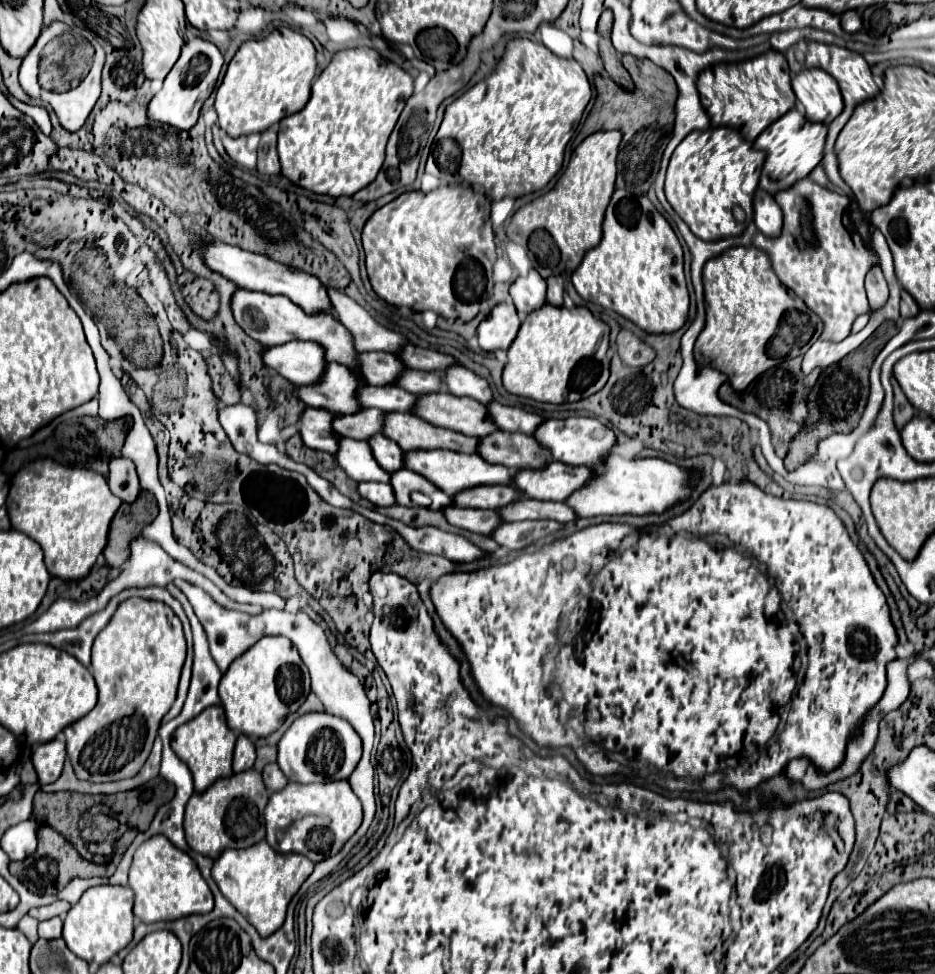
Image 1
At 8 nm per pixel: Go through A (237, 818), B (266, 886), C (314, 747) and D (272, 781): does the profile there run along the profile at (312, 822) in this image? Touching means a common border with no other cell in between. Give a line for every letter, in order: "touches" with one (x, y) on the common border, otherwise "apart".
A: touches (263, 816)
B: touches (288, 853)
C: touches (317, 782)
D: touches (280, 789)

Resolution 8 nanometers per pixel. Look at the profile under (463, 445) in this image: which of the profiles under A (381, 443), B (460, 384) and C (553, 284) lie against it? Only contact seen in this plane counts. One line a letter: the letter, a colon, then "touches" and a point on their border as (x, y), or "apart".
A: touches (395, 442)
B: apart
C: apart

